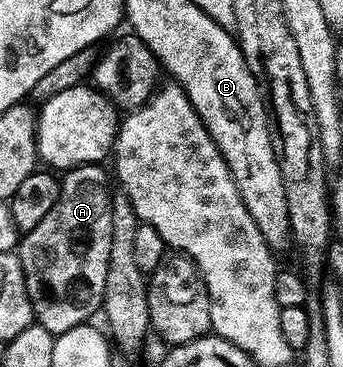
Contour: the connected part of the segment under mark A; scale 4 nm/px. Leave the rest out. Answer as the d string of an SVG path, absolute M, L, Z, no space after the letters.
M83 164L77 168L69 168L59 177L60 193L58 194L58 202L50 209L50 214L46 214L46 218L42 218L42 222L38 222L38 226L34 226L34 230L23 233L18 240L18 255L20 258L20 266L24 273L24 281L26 282L26 294L28 301L32 307L32 315L35 323L46 326L46 330L50 330L52 335L57 337L66 330L74 330L74 326L89 323L93 319L92 315L101 311L104 302L104 291L106 290L106 266L110 262L110 234L112 233L112 198L113 189L108 189L108 176L103 172L100 164Z

